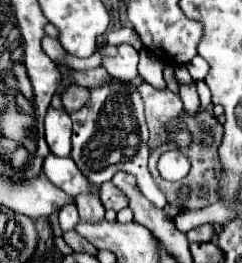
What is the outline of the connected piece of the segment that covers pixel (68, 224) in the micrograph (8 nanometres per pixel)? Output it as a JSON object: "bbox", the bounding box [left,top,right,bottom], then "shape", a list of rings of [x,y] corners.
{"bbox":[59,204,79,232],"shape":[[[75,204],[63,206],[63,208],[61,208],[61,212],[59,212],[59,224],[61,224],[61,230],[63,230],[63,232],[75,230],[77,222],[79,222],[79,216],[77,216],[77,206],[75,206]]]}

